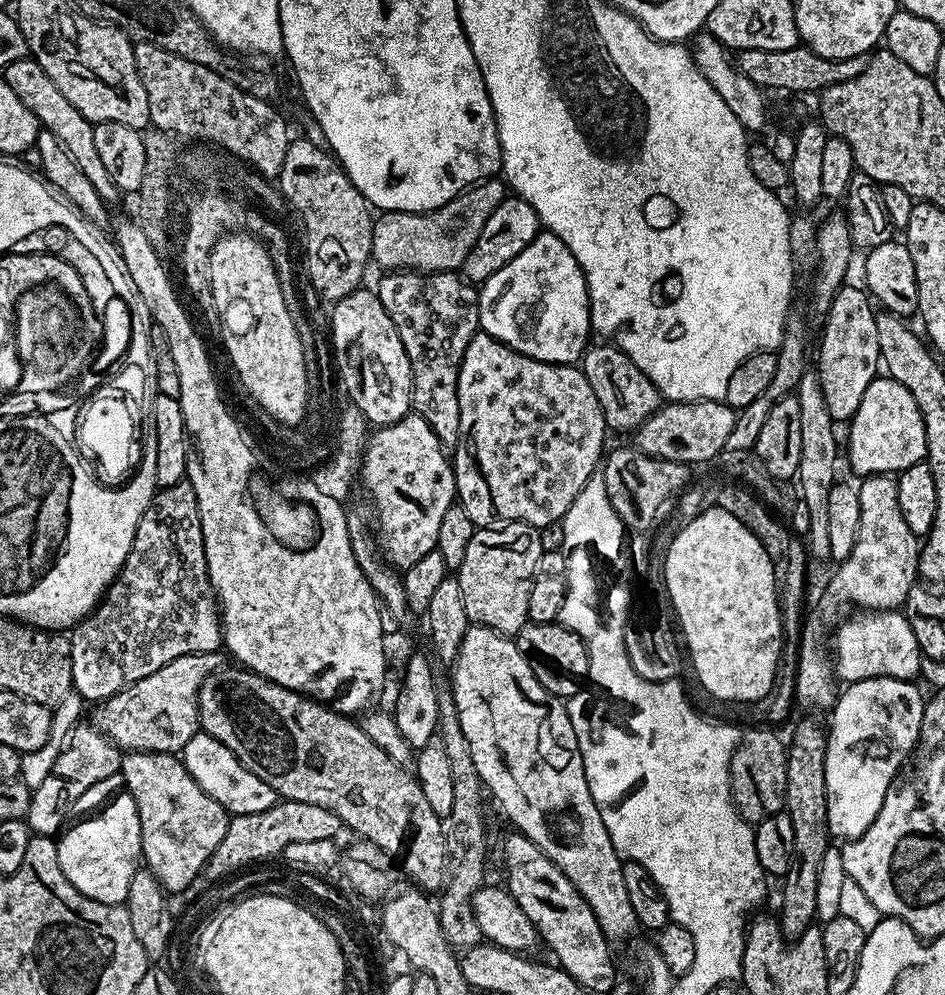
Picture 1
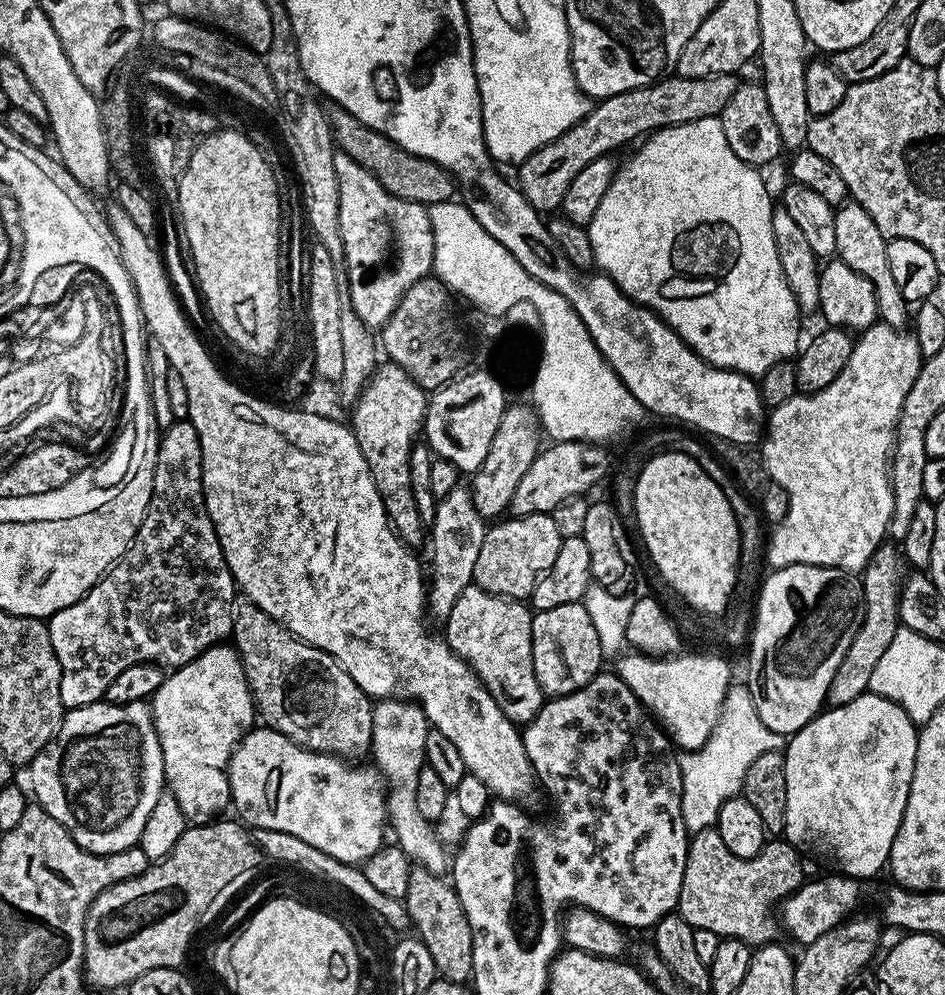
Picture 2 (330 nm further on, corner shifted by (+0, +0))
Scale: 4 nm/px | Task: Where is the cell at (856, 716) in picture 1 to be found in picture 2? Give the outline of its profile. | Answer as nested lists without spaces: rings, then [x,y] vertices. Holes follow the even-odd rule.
[[[865,694],[854,698],[849,704],[838,704],[821,711],[802,730],[798,730],[795,736],[787,741],[783,749],[784,761],[786,762],[786,826],[782,833],[783,839],[787,840],[801,853],[809,852],[820,860],[829,860],[837,873],[853,878],[865,878],[864,876],[876,876],[880,871],[885,871],[888,855],[894,846],[894,838],[898,834],[898,826],[902,822],[902,814],[906,810],[906,798],[910,794],[910,782],[914,778],[914,762],[918,754],[917,725],[911,718],[894,702],[890,702],[881,696]]]

